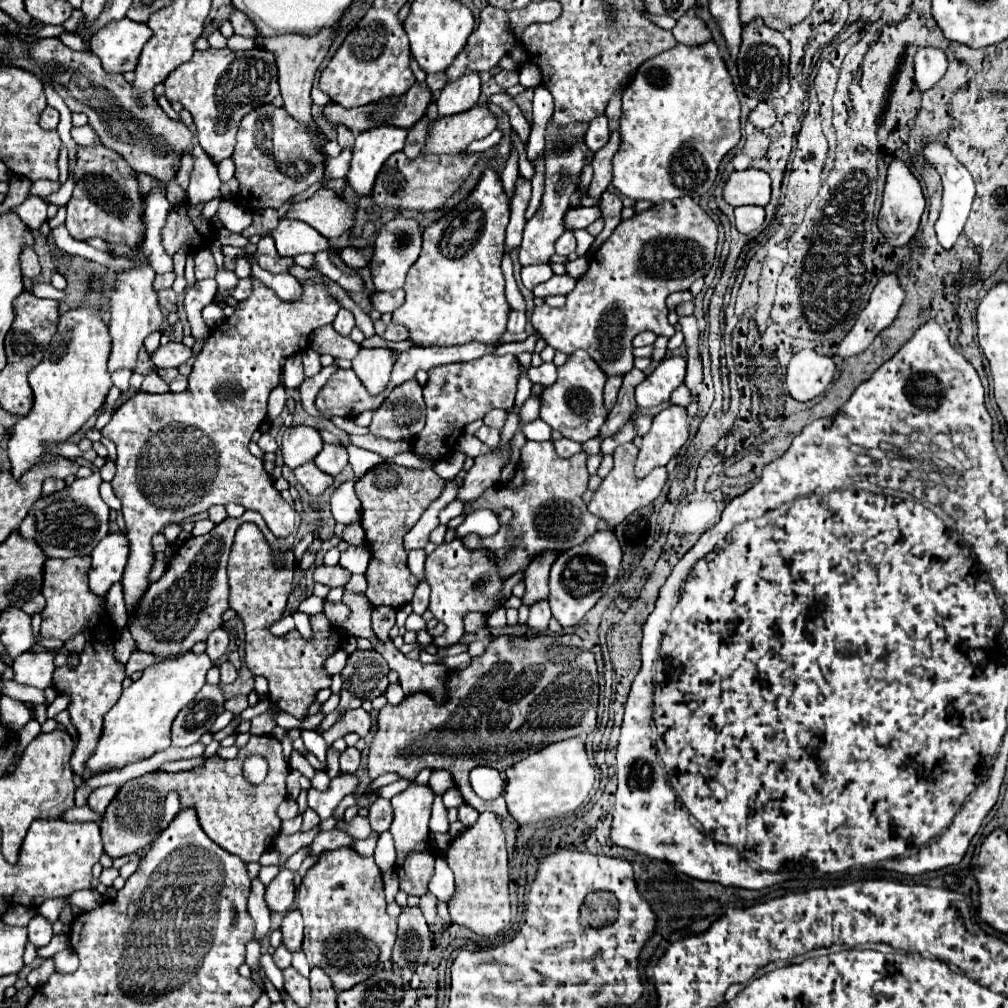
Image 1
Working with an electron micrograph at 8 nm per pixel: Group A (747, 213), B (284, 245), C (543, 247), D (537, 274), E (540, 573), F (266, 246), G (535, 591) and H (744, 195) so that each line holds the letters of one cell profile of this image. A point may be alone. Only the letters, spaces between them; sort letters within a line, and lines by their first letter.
A
B
C
D
E G
F
H

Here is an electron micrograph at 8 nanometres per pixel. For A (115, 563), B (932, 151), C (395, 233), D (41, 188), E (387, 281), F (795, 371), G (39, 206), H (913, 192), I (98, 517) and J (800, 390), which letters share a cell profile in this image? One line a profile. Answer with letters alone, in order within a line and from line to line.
A
B
C E
D
F J
G
H
I

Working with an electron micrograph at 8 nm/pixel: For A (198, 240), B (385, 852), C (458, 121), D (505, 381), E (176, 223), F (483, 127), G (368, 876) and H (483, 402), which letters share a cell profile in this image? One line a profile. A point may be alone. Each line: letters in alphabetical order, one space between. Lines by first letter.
A E
B
C F
D H
G

